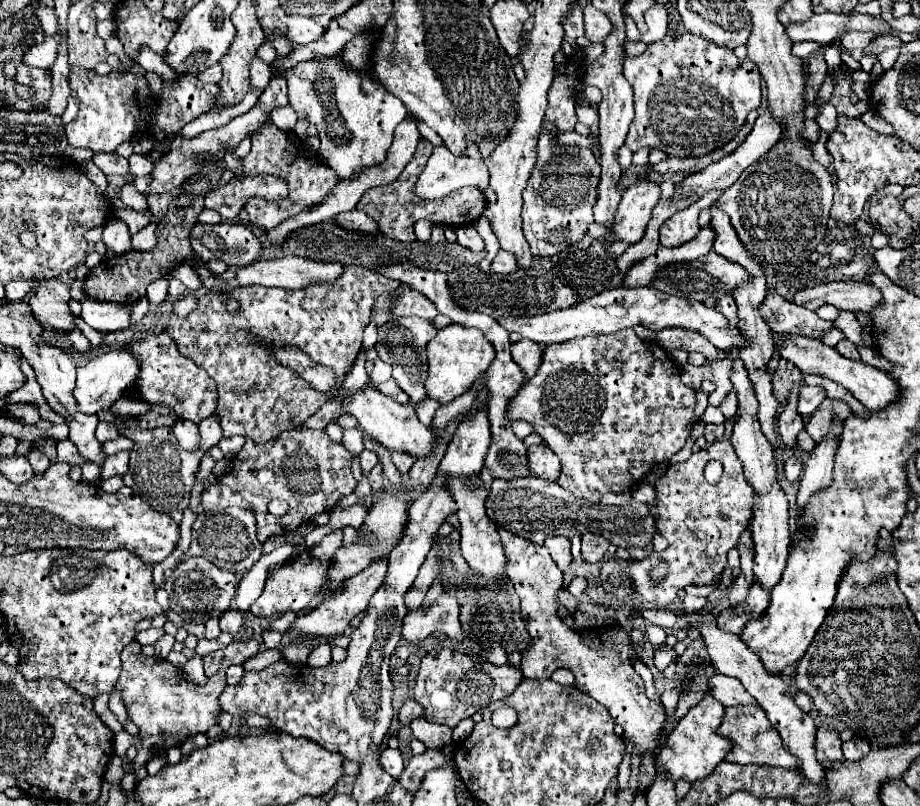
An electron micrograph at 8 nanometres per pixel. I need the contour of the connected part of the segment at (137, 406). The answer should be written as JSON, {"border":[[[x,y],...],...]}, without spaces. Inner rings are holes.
{"border":[[[121,396],[115,406],[113,406],[113,412],[119,414],[119,416],[139,416],[139,414],[145,414],[145,410],[149,410],[149,402],[143,402],[143,400],[131,400],[127,396]]]}

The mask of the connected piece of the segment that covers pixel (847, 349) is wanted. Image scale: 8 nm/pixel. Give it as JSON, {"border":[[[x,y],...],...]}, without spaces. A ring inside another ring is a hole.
{"border":[[[841,340],[837,346],[837,352],[839,354],[843,354],[843,356],[849,356],[849,358],[859,358],[859,350],[857,350],[857,346],[853,344],[853,342],[849,342],[849,340]]]}

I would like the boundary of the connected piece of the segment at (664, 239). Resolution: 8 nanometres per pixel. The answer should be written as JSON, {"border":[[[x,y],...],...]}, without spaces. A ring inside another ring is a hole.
{"border":[[[709,192],[709,196],[703,196],[689,208],[679,210],[669,220],[665,220],[665,224],[661,224],[661,238],[659,238],[661,246],[669,246],[669,248],[681,246],[689,242],[693,236],[697,236],[699,232],[697,220],[699,220],[701,210],[709,208],[717,198],[719,198],[719,192]]]}

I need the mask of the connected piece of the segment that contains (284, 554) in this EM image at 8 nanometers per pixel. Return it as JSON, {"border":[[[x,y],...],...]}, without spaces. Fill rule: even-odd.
{"border":[[[283,544],[277,550],[273,550],[271,554],[265,554],[259,559],[257,564],[243,576],[238,584],[235,595],[237,608],[242,612],[247,612],[251,604],[262,594],[265,582],[267,580],[267,572],[277,562],[283,562],[291,556],[293,546],[291,544]]]}

